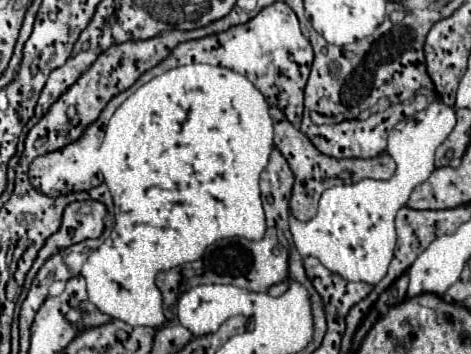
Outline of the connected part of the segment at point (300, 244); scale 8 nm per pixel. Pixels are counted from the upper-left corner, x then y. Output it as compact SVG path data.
M361 178L353 184L333 186L335 196L323 194L315 218L307 222L293 218L291 236L301 258L315 256L325 268L345 280L377 284L387 274L393 258L395 214L403 204L407 204L407 200L379 200L379 192L371 192L375 184L383 184L383 180Z

